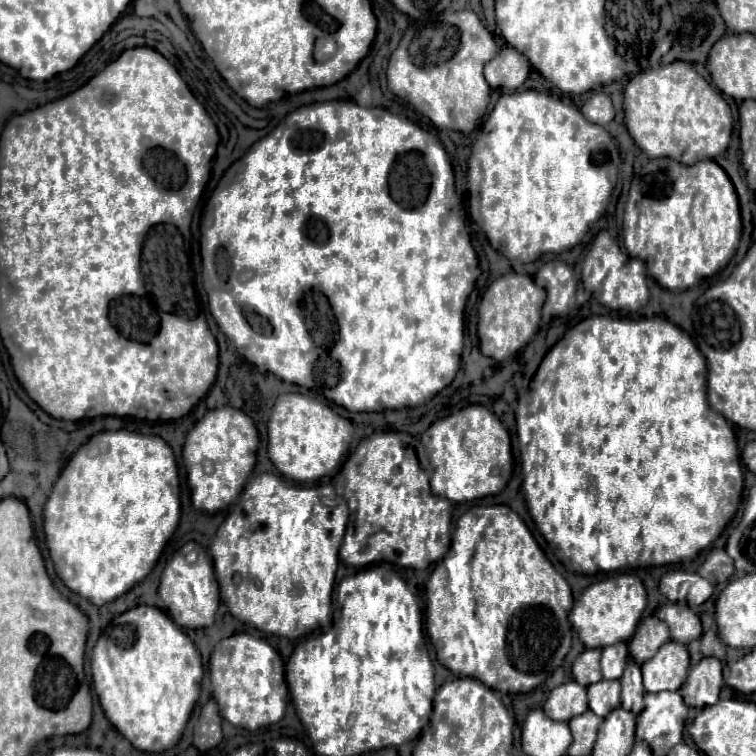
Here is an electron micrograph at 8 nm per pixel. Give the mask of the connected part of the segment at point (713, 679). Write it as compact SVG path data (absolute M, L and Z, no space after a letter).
M715 657L701 659L687 675L681 695L689 707L707 707L719 701L719 691L723 685L723 667Z

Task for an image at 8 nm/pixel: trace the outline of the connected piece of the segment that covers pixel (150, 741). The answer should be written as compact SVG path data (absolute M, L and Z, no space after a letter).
M139 605L115 617L94 649L93 685L107 719L139 751L171 749L181 739L201 693L203 667L193 641L165 611Z

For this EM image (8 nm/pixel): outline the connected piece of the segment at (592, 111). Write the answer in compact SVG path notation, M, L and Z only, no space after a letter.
M595 93L583 107L581 113L587 121L597 125L607 125L615 117L615 109L611 105L611 99L605 93Z

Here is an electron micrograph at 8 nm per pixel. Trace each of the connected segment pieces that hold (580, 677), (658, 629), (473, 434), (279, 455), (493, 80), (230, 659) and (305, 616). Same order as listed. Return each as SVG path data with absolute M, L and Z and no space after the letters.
M585 649L573 663L573 677L579 685L587 687L591 683L597 683L603 679L599 669L601 649Z
M655 615L645 617L637 627L637 633L629 641L629 653L639 665L643 665L651 657L655 657L657 649L669 639L669 627L661 619L657 619Z
M469 405L461 409L459 413L455 413L455 415L449 415L445 419L435 421L421 435L421 443L425 445L427 455L431 459L431 465L433 465L433 475L431 475L431 491L433 491L433 495L445 497L445 499L455 501L455 503L473 501L473 499L481 499L481 497L499 493L507 485L507 481L511 477L513 457L509 433L503 427L503 423L497 419L497 415L483 405Z
M299 392L285 393L277 397L269 417L267 455L287 479L307 483L335 471L349 451L351 439L351 421L337 415L325 401Z
M505 47L495 59L485 65L485 79L493 89L515 91L529 77L529 71L529 59L517 49Z
M235 633L215 647L209 661L213 699L219 705L223 719L243 729L259 729L277 723L287 705L285 671L279 653L261 637L249 633Z
M273 473L251 477L239 501L231 507L229 517L219 525L209 547L221 587L221 599L227 603L231 615L239 621L255 625L261 631L287 639L299 639L329 625L339 547L345 535L347 519L347 501L335 493L333 485L301 487Z

